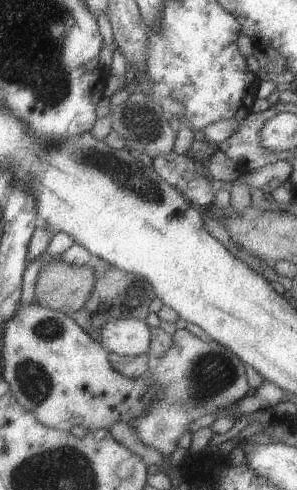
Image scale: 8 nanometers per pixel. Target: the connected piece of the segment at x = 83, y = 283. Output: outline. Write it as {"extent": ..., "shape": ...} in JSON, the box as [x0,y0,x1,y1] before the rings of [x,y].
{"extent":[34,262,96,314],"shape":[[[52,262],[36,280],[34,302],[64,314],[82,308],[94,290],[96,274],[88,264],[72,266],[66,262]]]}

